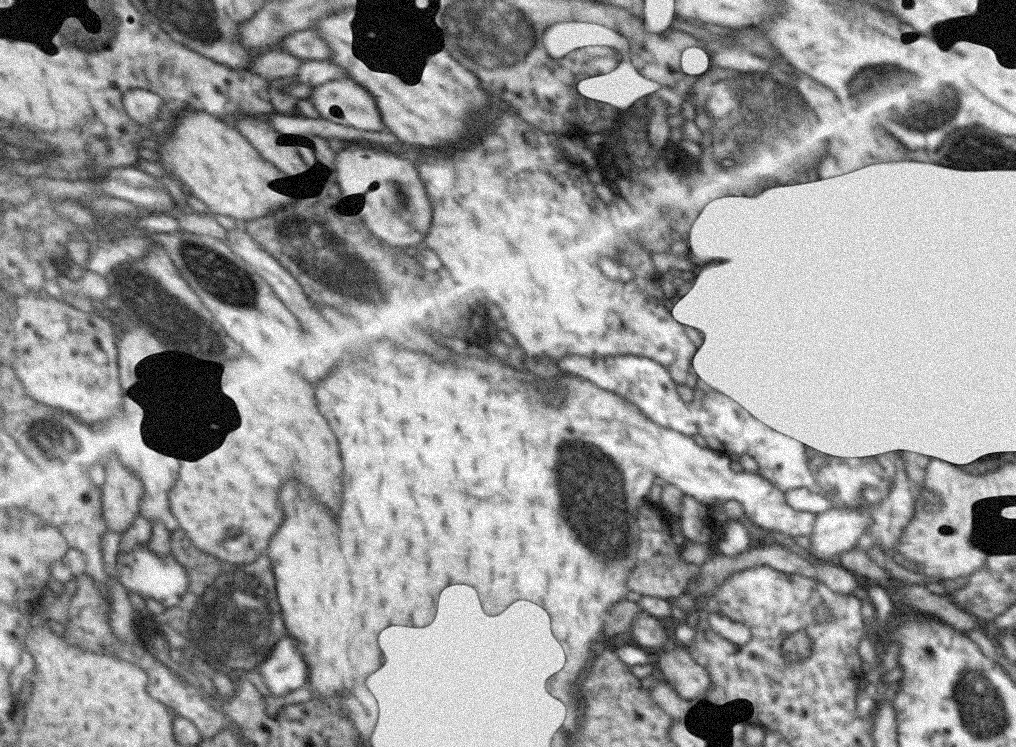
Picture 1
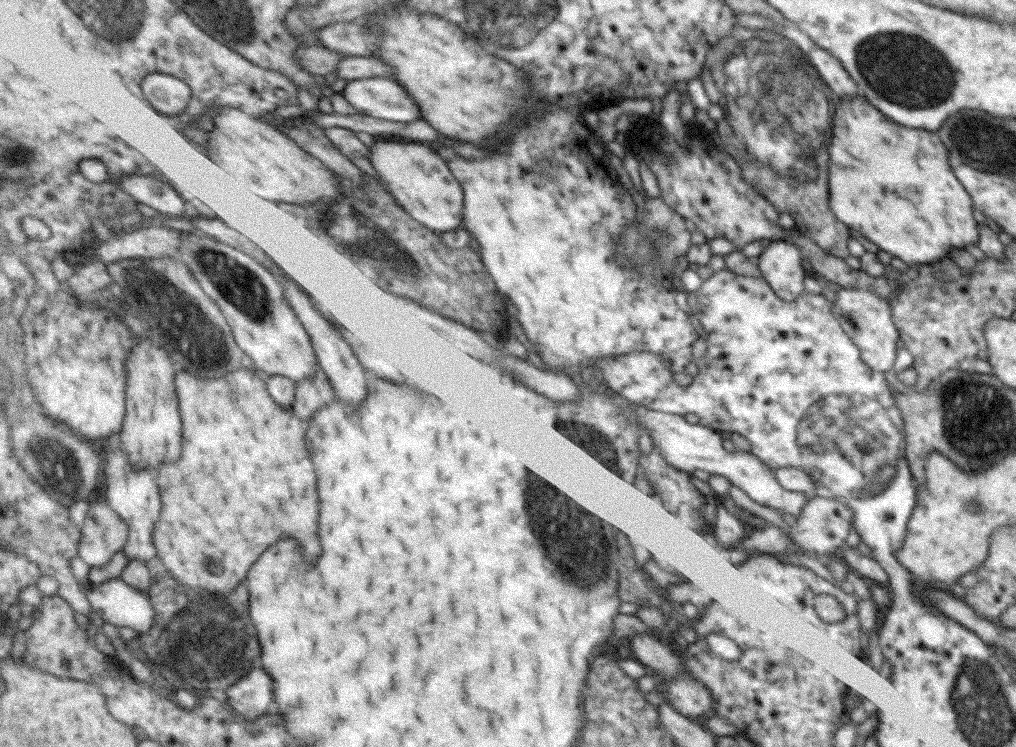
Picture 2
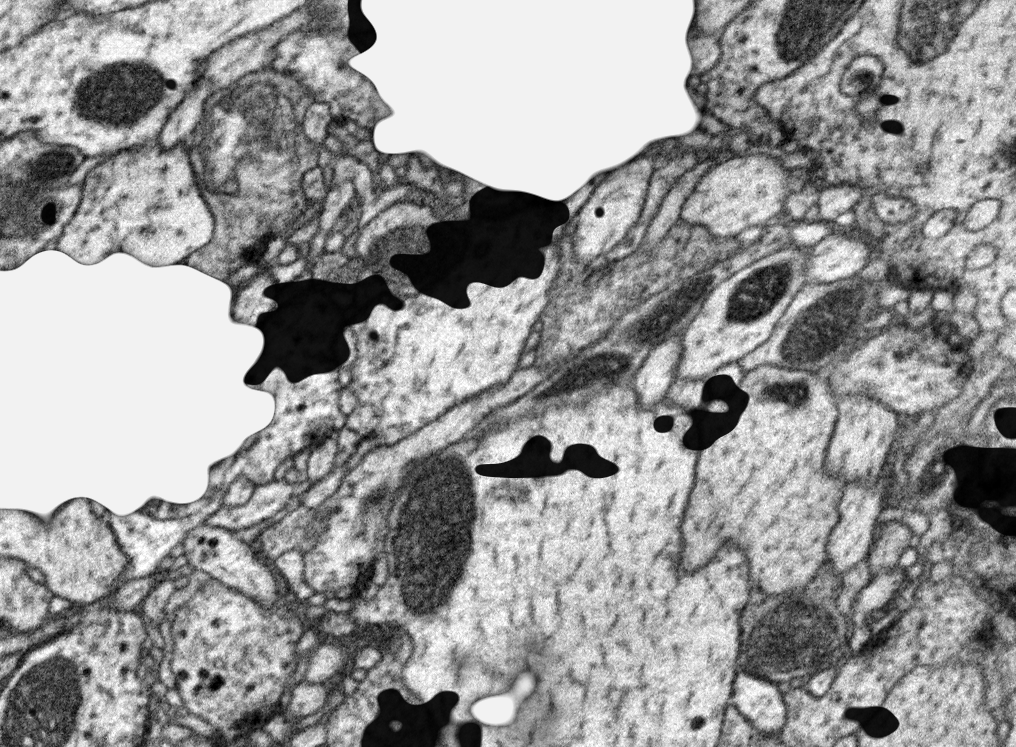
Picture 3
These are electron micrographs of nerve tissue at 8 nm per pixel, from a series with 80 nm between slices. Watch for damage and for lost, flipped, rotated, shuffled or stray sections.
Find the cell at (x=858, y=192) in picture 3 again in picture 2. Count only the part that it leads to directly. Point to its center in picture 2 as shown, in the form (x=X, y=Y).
(x=152, y=191)

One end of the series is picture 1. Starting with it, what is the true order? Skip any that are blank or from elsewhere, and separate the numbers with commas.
1, 2, 3

